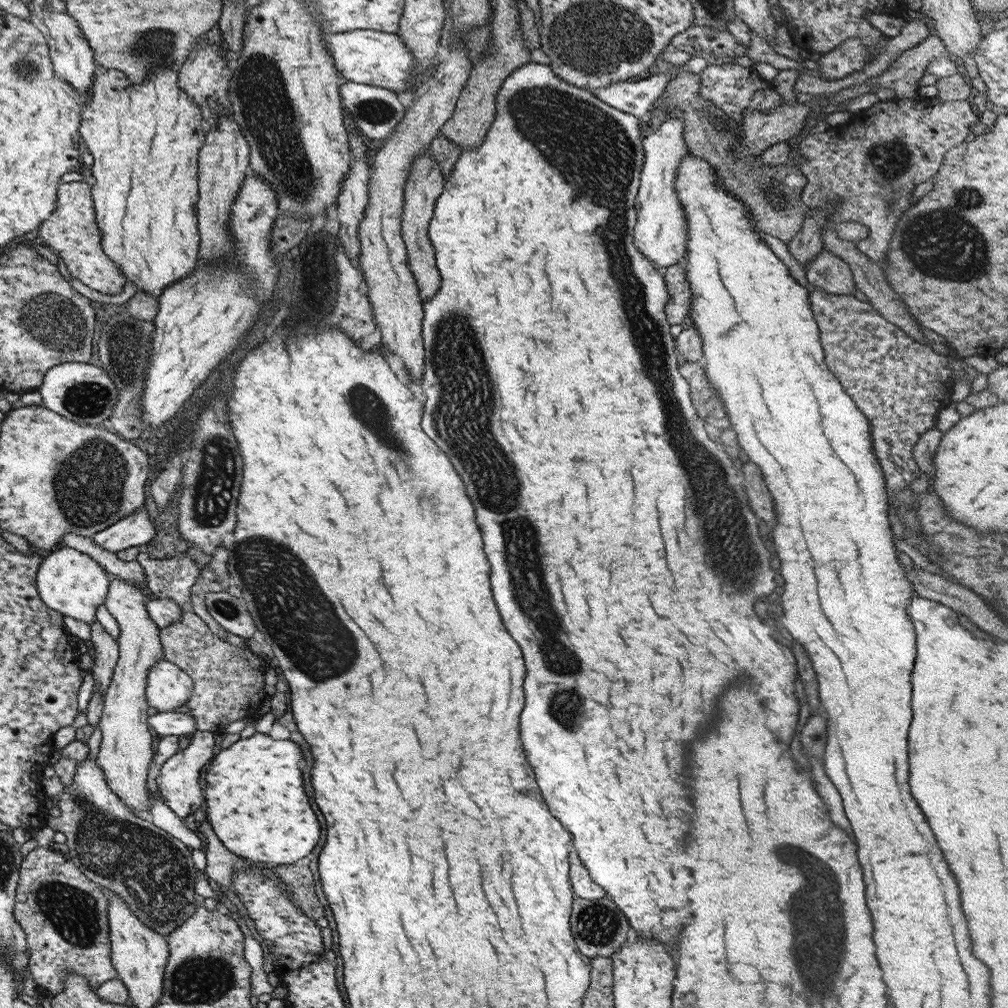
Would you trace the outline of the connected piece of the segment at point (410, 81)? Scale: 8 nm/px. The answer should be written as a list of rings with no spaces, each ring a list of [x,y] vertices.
[[[353,30],[338,33],[324,33],[323,42],[327,52],[334,58],[336,66],[343,80],[360,84],[387,88],[396,93],[415,90],[422,81],[426,81],[432,71],[436,69],[438,60],[432,60],[432,66],[416,76],[414,67],[416,60],[399,40],[397,33],[380,32],[377,30]]]

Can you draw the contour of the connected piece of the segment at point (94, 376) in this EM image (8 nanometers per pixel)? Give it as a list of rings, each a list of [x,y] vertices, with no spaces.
[[[62,363],[49,368],[44,375],[42,384],[37,391],[41,394],[42,405],[66,420],[72,420],[76,424],[88,424],[100,426],[113,413],[118,400],[118,390],[114,381],[102,368],[89,363]]]

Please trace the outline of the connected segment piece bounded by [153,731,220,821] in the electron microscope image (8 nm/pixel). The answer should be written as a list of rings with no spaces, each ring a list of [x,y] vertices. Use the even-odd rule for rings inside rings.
[[[196,731],[193,734],[190,744],[182,750],[172,755],[161,767],[158,773],[153,775],[153,785],[160,788],[160,794],[164,802],[178,815],[183,821],[192,809],[202,808],[202,780],[203,770],[206,763],[215,758],[218,747],[220,733],[214,731]]]

